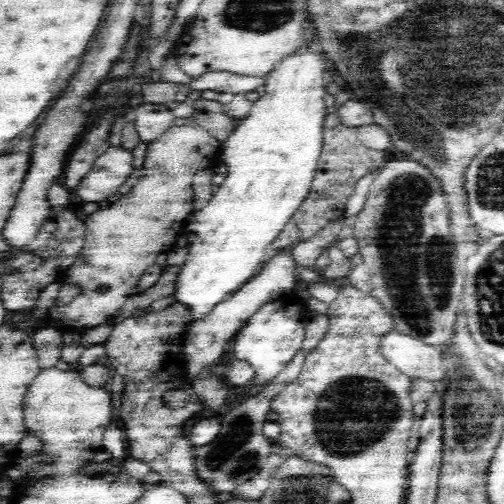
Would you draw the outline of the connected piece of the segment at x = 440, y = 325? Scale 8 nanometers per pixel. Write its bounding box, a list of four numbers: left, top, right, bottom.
[348,160,462,348]

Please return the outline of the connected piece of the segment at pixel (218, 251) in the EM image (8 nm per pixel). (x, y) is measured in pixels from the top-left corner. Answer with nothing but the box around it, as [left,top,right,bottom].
[172,46,326,328]

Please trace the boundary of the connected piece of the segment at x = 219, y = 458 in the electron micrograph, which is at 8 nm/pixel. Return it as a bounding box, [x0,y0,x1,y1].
[192,350,308,498]

